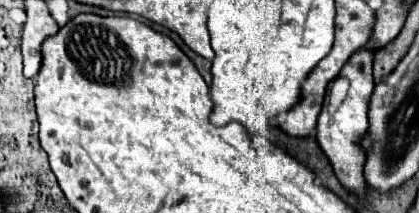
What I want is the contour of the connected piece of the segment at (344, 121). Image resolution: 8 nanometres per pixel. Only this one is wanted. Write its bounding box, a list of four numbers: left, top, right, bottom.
[317,50,373,196]

